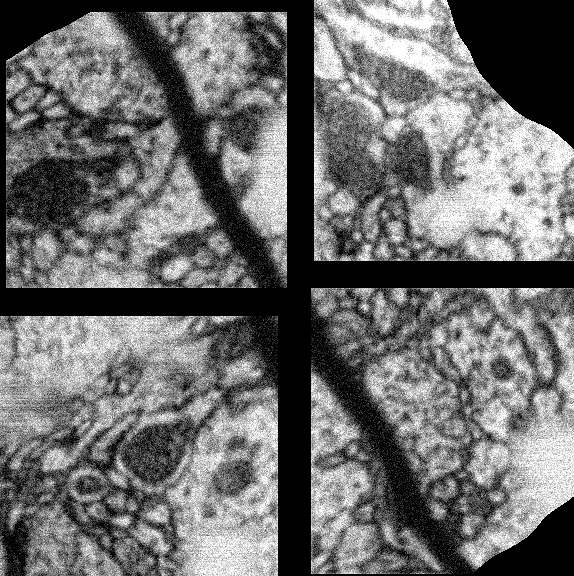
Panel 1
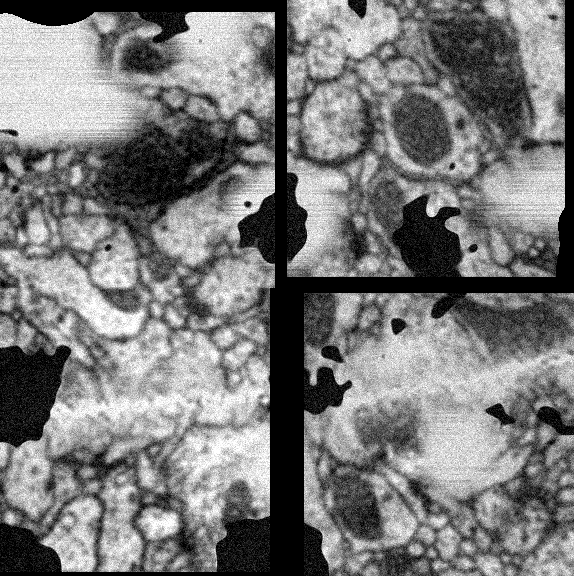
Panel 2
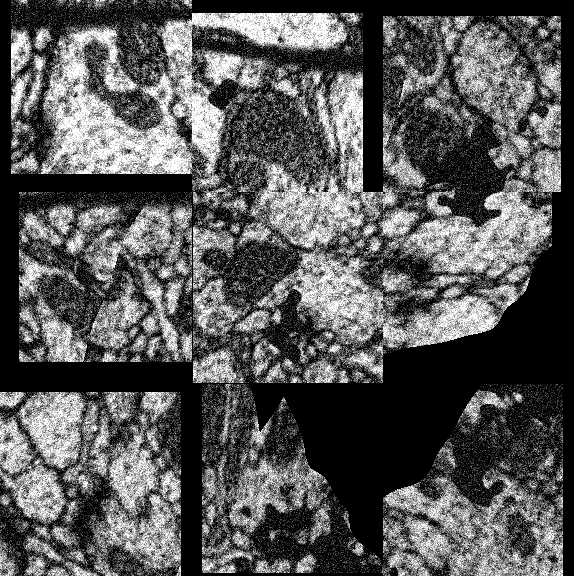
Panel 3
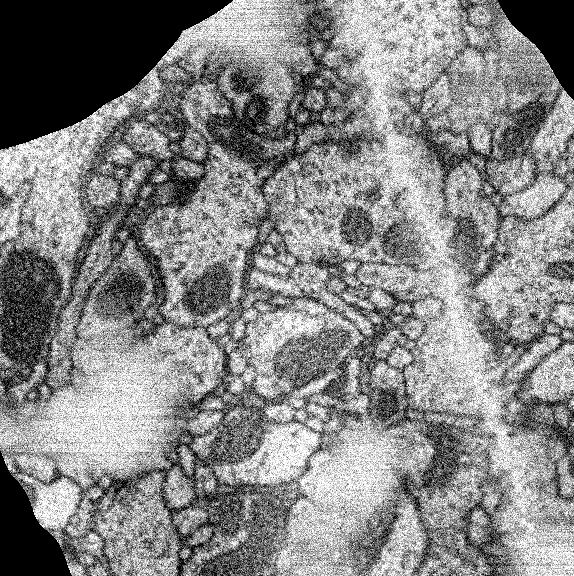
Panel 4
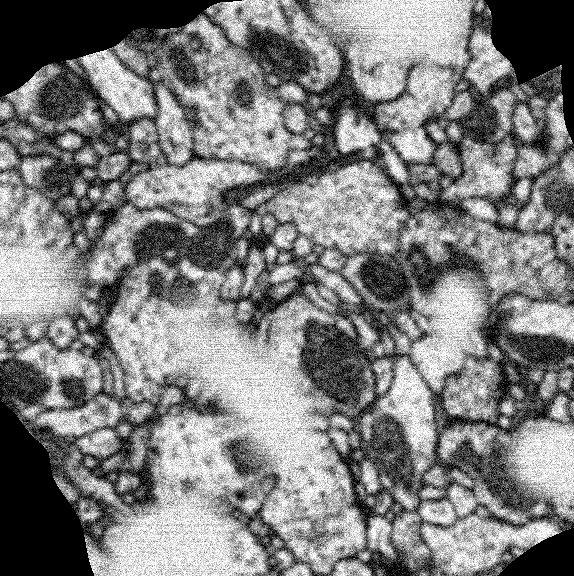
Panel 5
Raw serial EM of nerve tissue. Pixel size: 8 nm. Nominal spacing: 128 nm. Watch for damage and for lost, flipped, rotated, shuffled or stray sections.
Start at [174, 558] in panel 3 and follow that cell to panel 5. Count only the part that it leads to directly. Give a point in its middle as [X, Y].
[486, 167]

